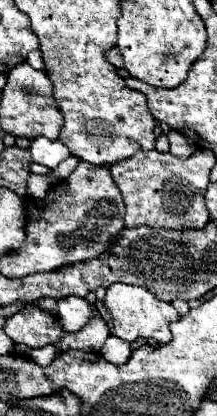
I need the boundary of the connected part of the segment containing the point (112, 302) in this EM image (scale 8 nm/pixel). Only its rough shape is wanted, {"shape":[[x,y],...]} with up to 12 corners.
{"shape":[[113,284],[111,334],[171,342],[173,304],[139,286]]}

